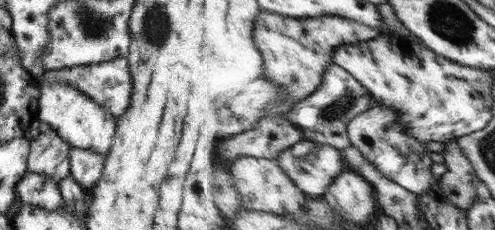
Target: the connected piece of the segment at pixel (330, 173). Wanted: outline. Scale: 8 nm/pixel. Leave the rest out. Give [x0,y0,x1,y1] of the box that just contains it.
[278,139,348,197]

